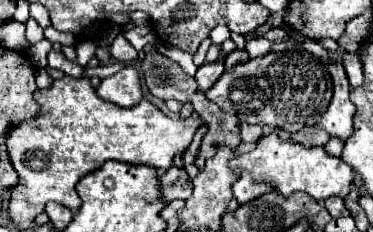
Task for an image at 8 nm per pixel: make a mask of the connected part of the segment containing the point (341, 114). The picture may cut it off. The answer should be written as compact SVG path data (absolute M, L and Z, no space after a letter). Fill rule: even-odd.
M338 60L330 62L328 70L332 76L332 82L334 82L334 96L320 122L330 136L338 136L338 138L346 140L352 134L352 118L354 118L356 106L350 102L350 96L348 96L350 84L348 84L342 62L338 62Z

